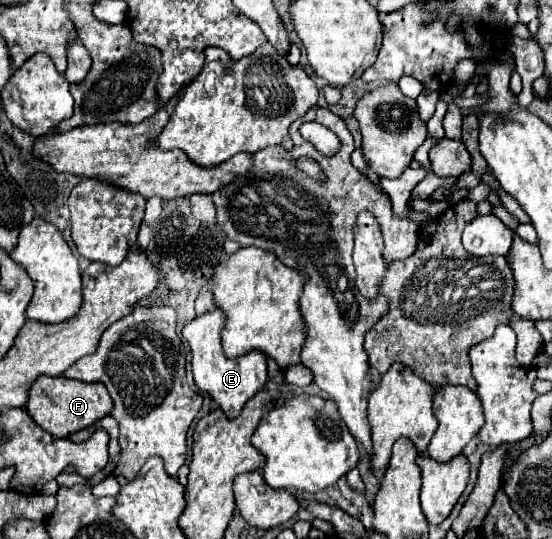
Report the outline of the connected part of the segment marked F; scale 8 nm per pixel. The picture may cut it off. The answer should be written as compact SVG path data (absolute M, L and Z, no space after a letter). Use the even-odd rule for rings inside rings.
M38 377L34 385L30 387L28 401L26 401L26 411L34 419L34 423L42 429L46 429L54 437L70 437L72 433L86 429L94 425L98 419L108 415L112 407L112 399L106 391L106 387L96 385L96 383L82 383L82 381L72 381L66 377Z

